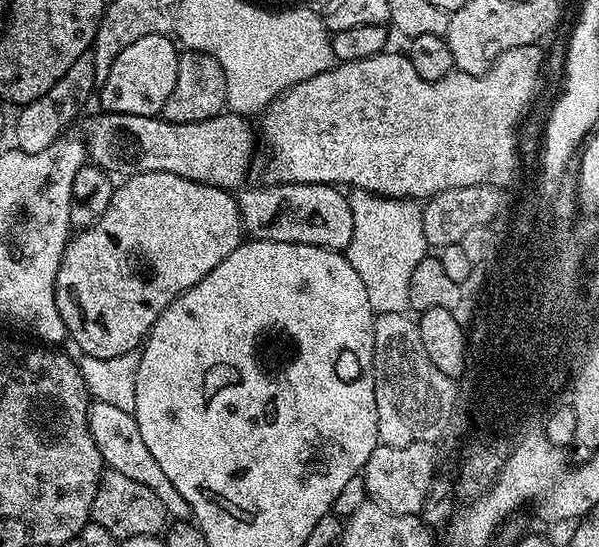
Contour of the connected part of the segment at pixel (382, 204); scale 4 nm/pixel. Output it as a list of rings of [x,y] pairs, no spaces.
[[[371,191],[349,192],[352,209],[352,241],[344,252],[346,260],[360,273],[368,301],[378,315],[410,311],[408,285],[416,265],[428,253],[424,237],[423,204],[413,199],[390,199],[387,195],[373,195]]]

